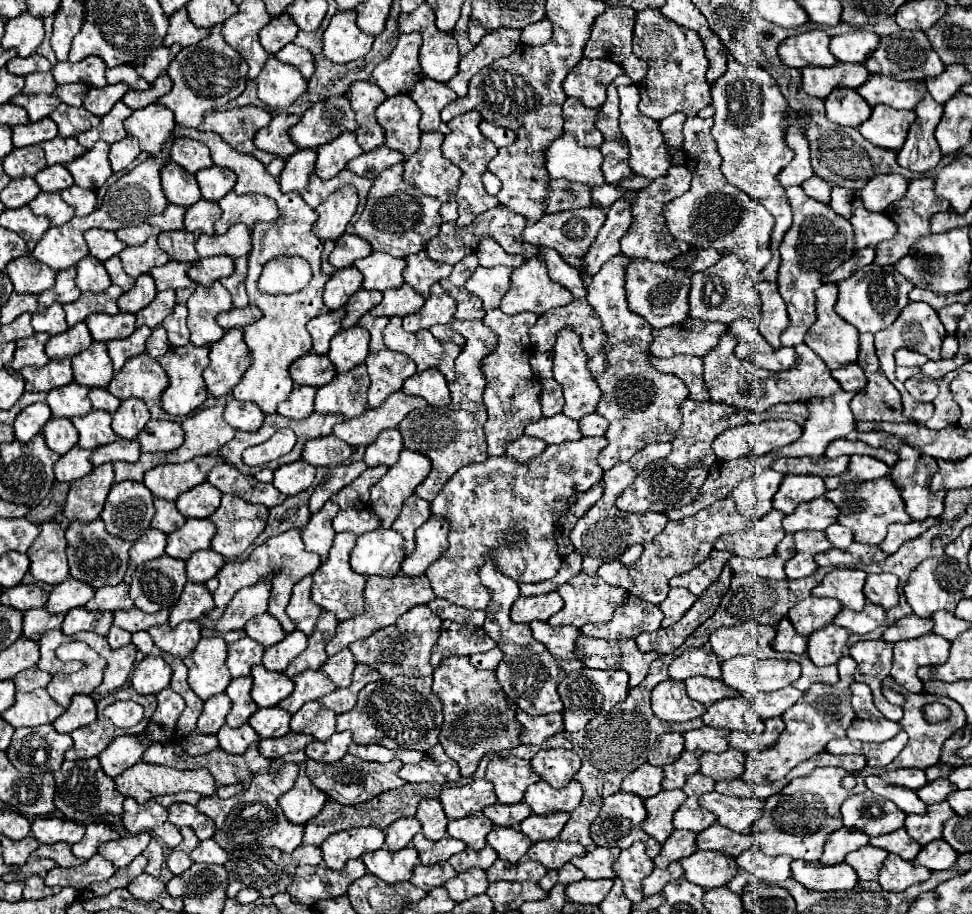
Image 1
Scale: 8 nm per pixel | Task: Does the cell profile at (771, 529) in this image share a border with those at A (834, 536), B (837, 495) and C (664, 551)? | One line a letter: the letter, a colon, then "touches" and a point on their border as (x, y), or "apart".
A: apart
B: apart
C: touches (731, 533)

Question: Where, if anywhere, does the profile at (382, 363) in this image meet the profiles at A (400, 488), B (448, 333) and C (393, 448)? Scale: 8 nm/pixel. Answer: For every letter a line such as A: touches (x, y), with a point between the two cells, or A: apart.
A: apart
B: apart
C: apart

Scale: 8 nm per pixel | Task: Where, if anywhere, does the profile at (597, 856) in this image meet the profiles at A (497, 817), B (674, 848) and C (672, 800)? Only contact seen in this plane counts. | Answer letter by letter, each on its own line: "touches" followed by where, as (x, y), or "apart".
A: apart
B: apart
C: apart

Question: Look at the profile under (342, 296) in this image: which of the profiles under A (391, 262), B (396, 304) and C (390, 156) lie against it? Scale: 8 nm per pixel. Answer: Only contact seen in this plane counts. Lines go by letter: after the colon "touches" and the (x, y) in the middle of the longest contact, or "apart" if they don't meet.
A: touches (360, 274)
B: apart
C: apart

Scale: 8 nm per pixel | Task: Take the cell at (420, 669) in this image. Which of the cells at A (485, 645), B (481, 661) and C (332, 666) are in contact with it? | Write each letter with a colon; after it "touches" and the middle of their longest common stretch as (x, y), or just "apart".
A: touches (434, 644)
B: apart
C: touches (353, 654)

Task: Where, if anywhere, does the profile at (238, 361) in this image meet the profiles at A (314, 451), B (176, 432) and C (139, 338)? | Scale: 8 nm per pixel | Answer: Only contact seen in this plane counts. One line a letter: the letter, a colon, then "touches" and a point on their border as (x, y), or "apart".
A: apart
B: apart
C: apart

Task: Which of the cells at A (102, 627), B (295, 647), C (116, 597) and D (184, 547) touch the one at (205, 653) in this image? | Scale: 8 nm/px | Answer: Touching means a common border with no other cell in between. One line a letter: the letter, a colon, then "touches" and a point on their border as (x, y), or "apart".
A: apart
B: apart
C: apart
D: apart

